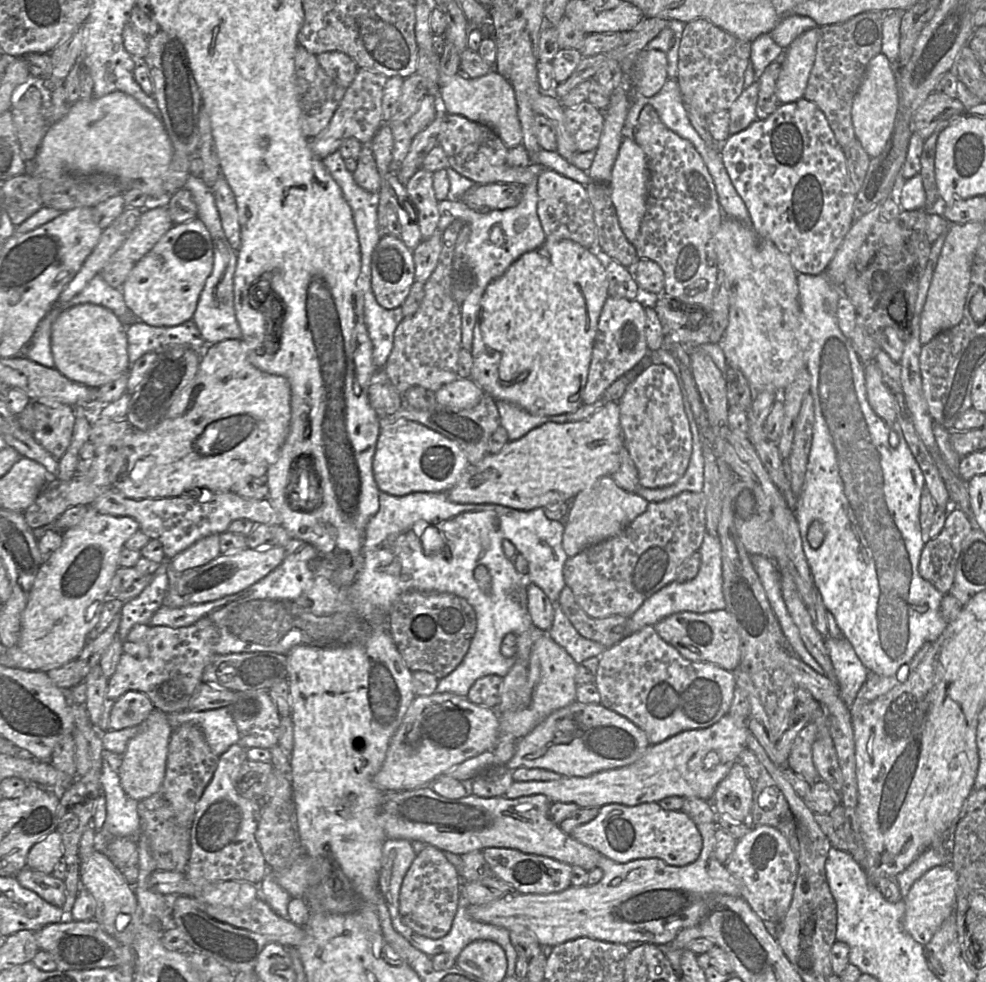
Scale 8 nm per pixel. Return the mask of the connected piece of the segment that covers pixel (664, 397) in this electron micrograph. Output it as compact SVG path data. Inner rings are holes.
M663 363L644 366L618 401L624 446L629 451L641 486L670 486L686 472L692 454L692 432L675 373Z

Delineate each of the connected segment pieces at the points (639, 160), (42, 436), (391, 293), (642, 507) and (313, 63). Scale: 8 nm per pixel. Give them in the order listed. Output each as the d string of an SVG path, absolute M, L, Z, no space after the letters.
M624 136L612 168L609 187L620 227L628 241L633 244L638 237L646 211L648 181L649 169L644 151L631 136Z
M32 402L35 413L34 438L55 459L67 450L75 424L74 409L68 405L57 407Z
M381 235L371 256L371 287L378 304L385 309L401 307L414 273L413 251L400 237Z
M611 476L599 478L593 486L579 492L569 505L562 539L566 555L573 557L591 545L619 535L646 511L648 504L642 496L619 487Z
M301 45L297 46L294 64L301 129L303 135L311 139L327 127L347 88L339 86L329 77L319 65L317 56L308 52Z

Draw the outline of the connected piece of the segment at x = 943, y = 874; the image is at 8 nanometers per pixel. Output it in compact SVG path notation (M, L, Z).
M950 864L931 868L917 879L905 899L904 928L920 945L926 945L942 923L955 914L957 901L957 874Z

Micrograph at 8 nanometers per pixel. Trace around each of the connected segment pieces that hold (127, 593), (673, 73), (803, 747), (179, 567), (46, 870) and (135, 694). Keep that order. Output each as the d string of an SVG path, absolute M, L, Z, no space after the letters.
M118 567L108 590L107 600L127 602L138 596L152 581L153 574L144 575L134 567Z
M679 20L668 21L668 26L648 45L647 49L664 52L668 60L668 78L677 81L679 48L684 28L687 23Z
M809 722L796 736L786 766L800 775L810 785L820 780L812 757L812 745L816 739L817 726Z
M220 534L206 536L184 551L168 560L167 565L176 573L182 573L187 569L200 567L221 554Z
M54 830L32 846L27 854L27 866L44 874L52 874L62 859L62 837Z
M129 690L120 696L112 706L109 716L109 730L122 730L143 723L154 706L142 692Z

